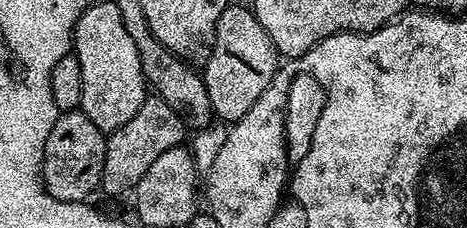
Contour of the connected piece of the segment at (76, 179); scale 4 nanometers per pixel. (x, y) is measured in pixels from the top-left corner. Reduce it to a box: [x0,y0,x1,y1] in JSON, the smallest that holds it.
[42,110,106,202]

